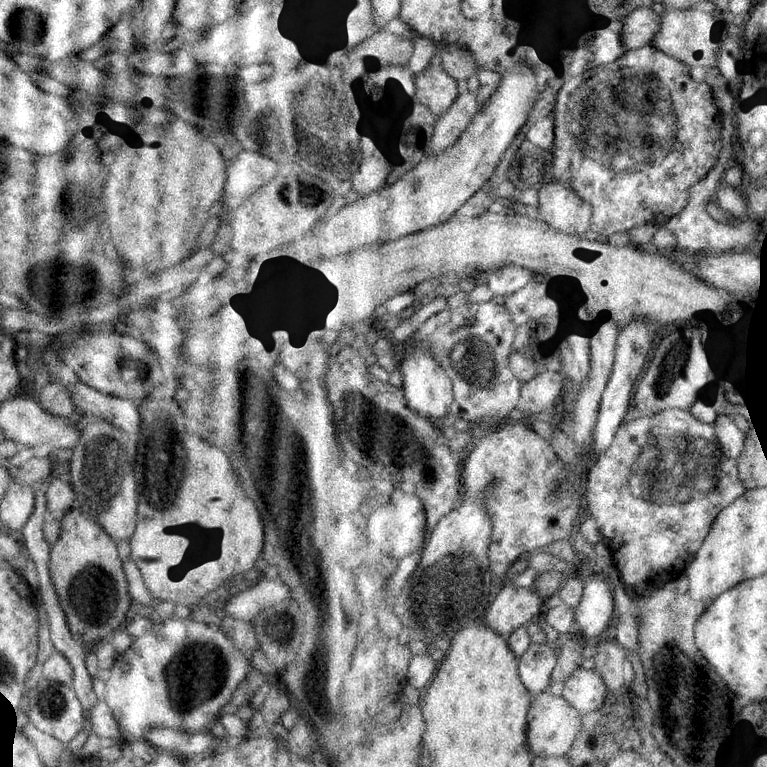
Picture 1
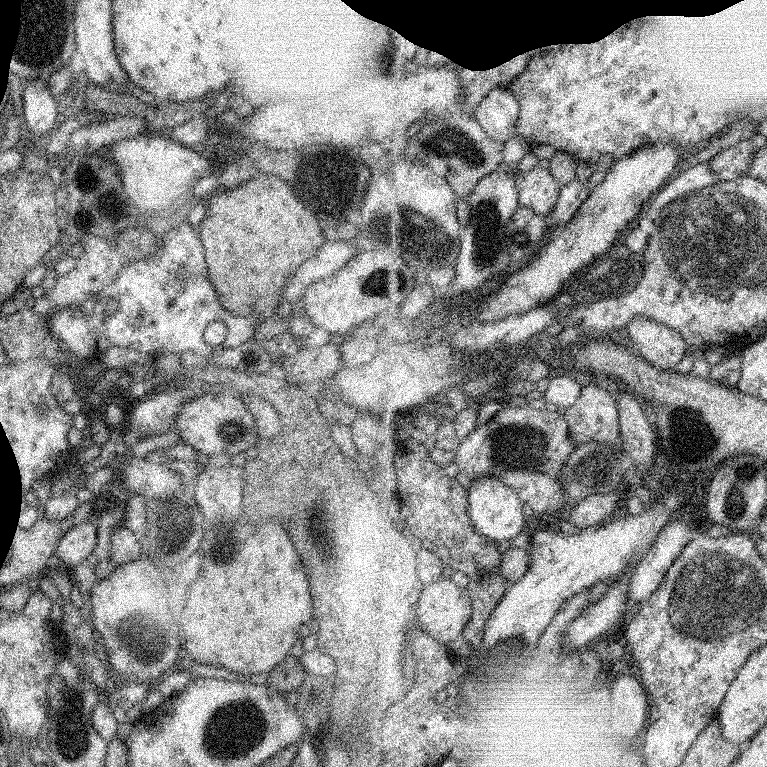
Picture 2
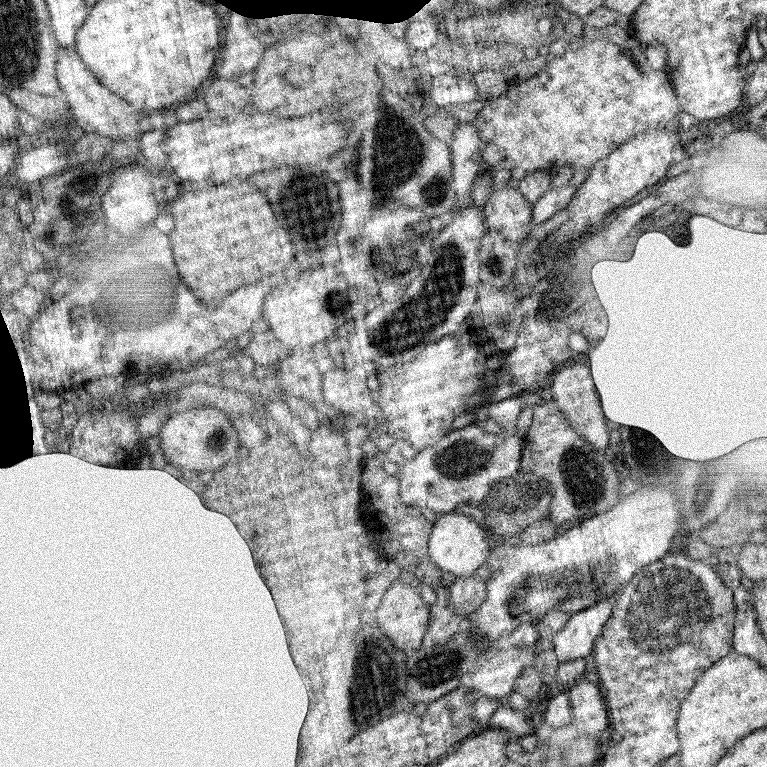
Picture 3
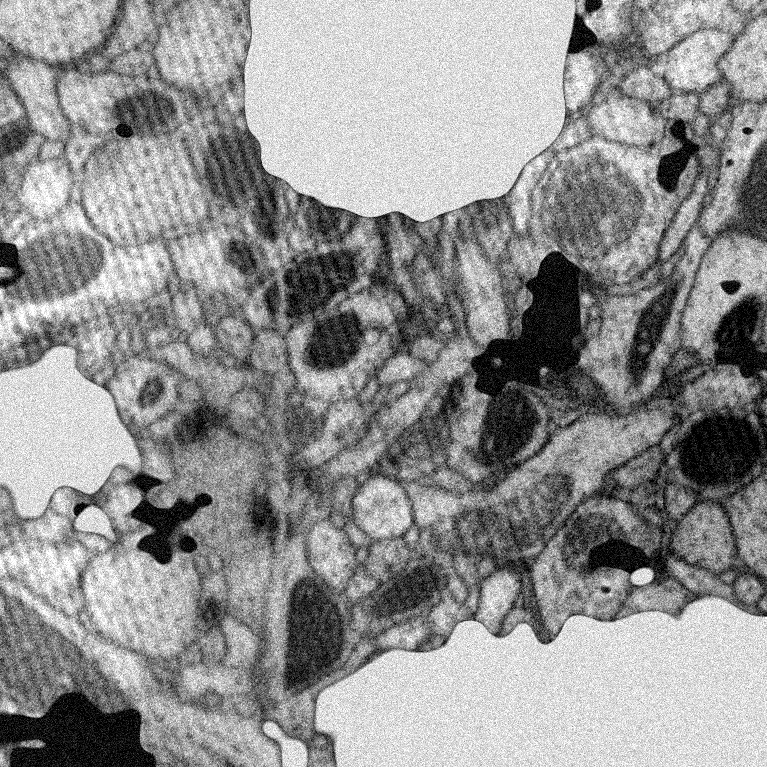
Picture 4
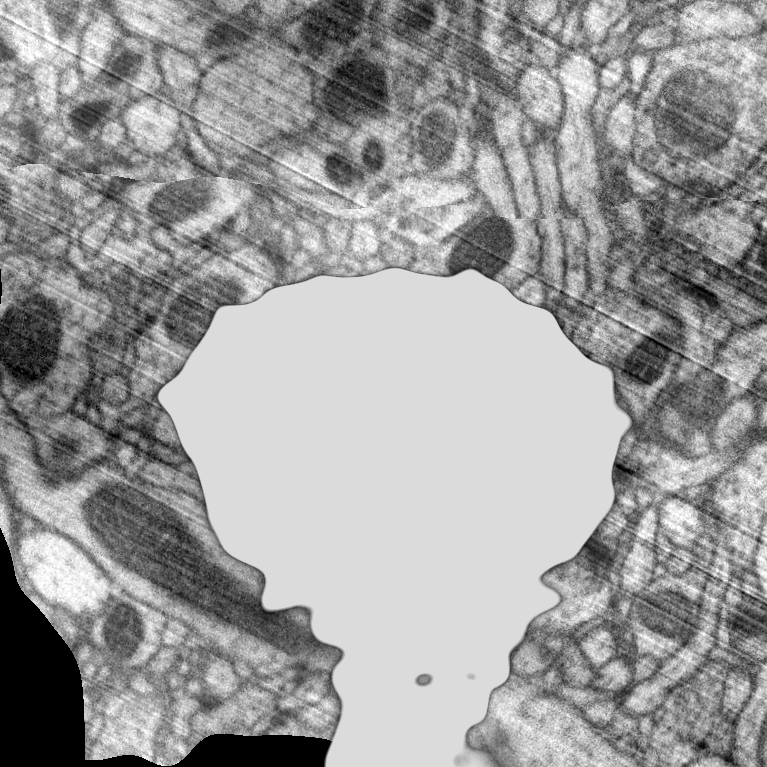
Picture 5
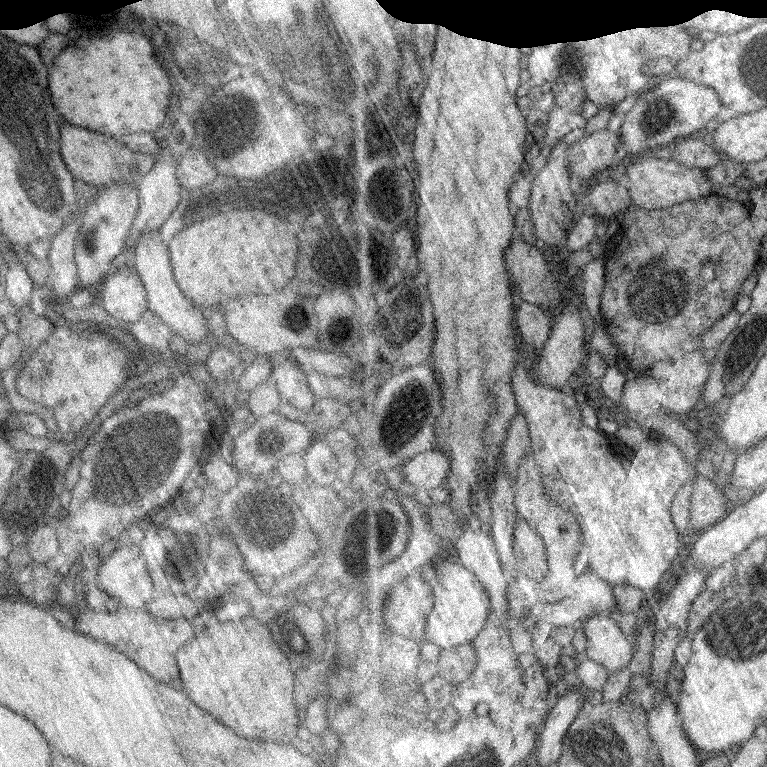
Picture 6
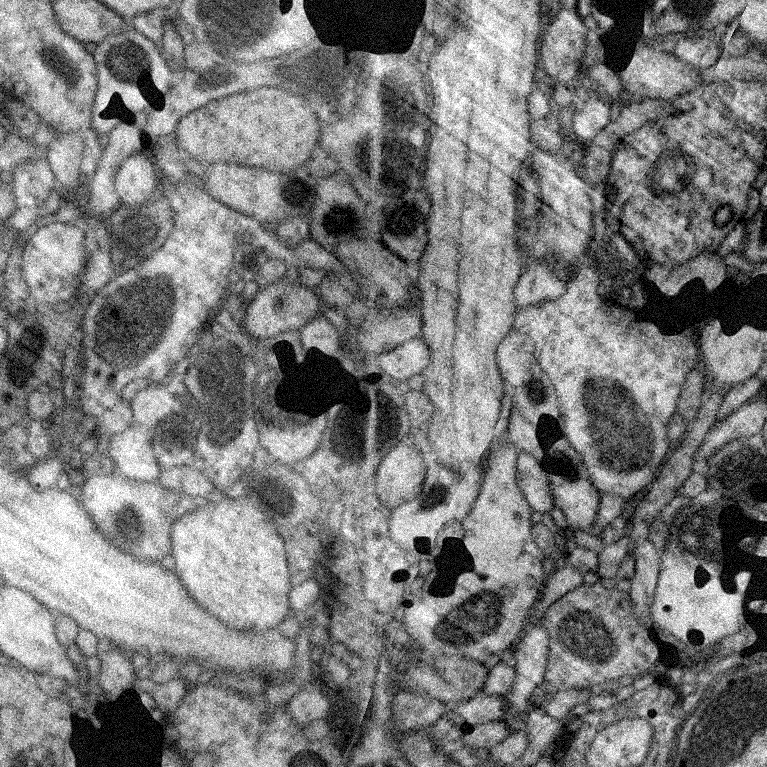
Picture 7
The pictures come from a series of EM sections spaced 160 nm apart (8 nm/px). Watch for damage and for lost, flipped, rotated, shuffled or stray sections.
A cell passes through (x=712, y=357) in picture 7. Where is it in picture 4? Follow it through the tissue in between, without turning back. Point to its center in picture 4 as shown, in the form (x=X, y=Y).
(x=724, y=318)

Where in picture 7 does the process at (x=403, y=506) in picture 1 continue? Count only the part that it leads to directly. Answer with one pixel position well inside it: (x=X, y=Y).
(x=401, y=477)

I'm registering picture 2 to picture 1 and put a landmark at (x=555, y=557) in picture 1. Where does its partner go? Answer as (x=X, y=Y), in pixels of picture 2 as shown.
(x=600, y=670)

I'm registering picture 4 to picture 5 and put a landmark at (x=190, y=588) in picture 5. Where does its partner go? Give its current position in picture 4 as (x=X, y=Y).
(x=20, y=665)

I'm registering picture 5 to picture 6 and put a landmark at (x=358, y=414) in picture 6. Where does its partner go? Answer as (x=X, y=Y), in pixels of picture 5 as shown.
(x=428, y=257)

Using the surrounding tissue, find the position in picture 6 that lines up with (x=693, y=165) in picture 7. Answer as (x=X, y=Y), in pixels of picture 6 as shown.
(x=670, y=296)

